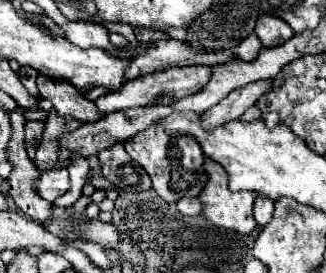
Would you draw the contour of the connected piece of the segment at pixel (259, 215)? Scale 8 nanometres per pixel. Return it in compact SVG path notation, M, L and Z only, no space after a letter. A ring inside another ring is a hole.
M258 196L254 202L254 218L260 226L266 226L272 220L272 212L274 212L274 202L270 198Z

